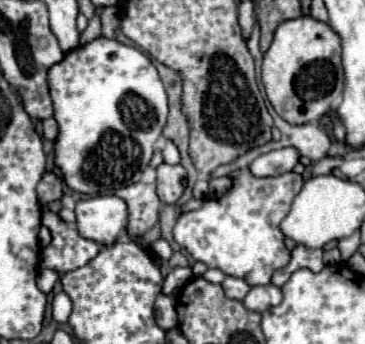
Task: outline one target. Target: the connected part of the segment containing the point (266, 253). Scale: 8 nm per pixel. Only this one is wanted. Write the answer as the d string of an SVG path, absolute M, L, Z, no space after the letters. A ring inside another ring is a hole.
M247 167L229 173L229 177L233 185L225 193L207 195L199 209L183 213L177 219L173 237L195 261L221 269L225 275L245 279L251 287L267 285L273 271L285 267L291 259L291 251L283 243L285 235L281 233L279 223L287 215L289 205L301 191L305 179L293 171L277 177L255 177ZM267 193L271 193L273 199L263 209L263 197Z

